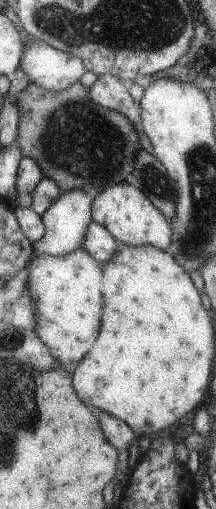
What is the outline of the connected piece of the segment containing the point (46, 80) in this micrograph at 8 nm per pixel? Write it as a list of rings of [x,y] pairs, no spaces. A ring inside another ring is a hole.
[[[30,39],[23,44],[18,68],[24,71],[30,82],[38,87],[48,91],[60,91],[79,81],[81,74],[86,71],[76,56],[50,47],[42,40]]]

